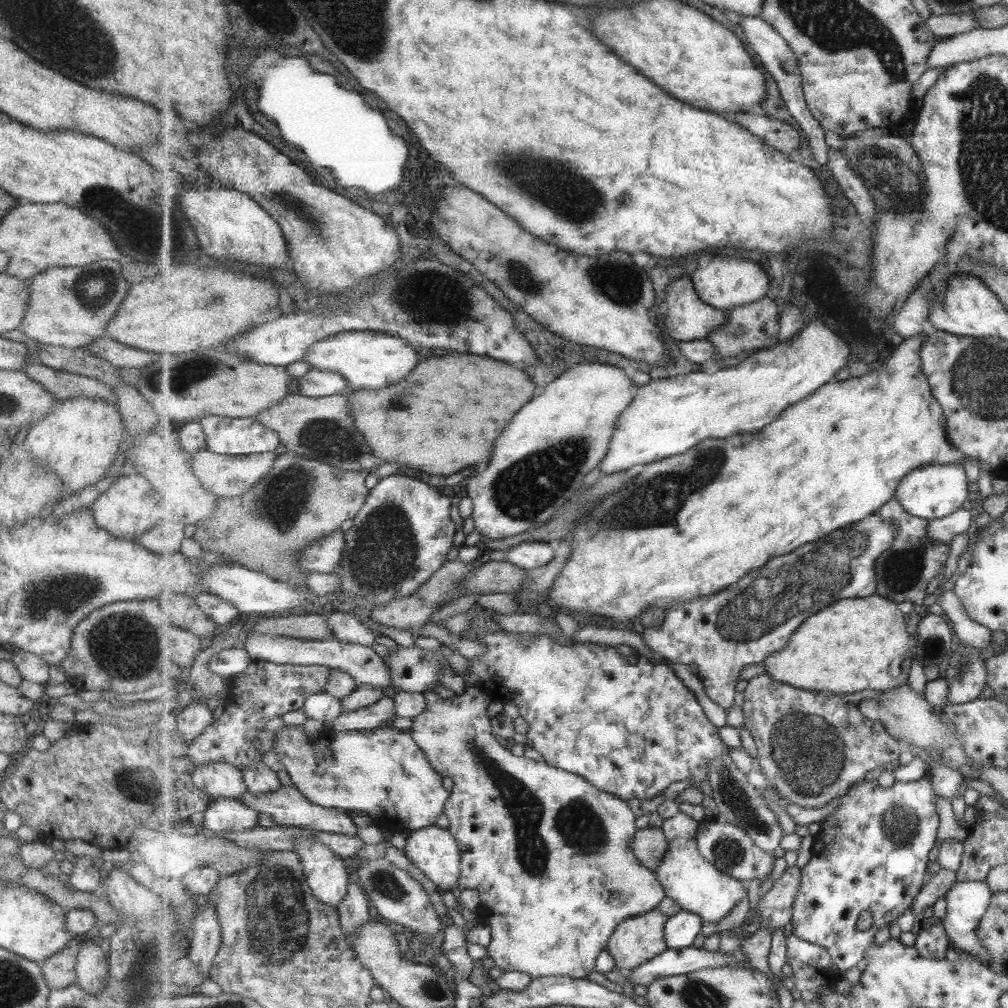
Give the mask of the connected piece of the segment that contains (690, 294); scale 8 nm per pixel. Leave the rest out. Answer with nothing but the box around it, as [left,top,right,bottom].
[666,278,725,341]

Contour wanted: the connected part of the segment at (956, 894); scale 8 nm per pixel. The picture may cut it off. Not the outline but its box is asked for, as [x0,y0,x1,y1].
[943,881,994,963]

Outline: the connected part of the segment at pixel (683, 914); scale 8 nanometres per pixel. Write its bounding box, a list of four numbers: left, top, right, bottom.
[665,909,708,949]

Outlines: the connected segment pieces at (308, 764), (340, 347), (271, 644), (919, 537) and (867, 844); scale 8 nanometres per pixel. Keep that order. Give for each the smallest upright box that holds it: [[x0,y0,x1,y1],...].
[[272,725,451,831],[303,330,419,391],[246,634,392,691],[875,497,951,605],[791,776,938,974]]

